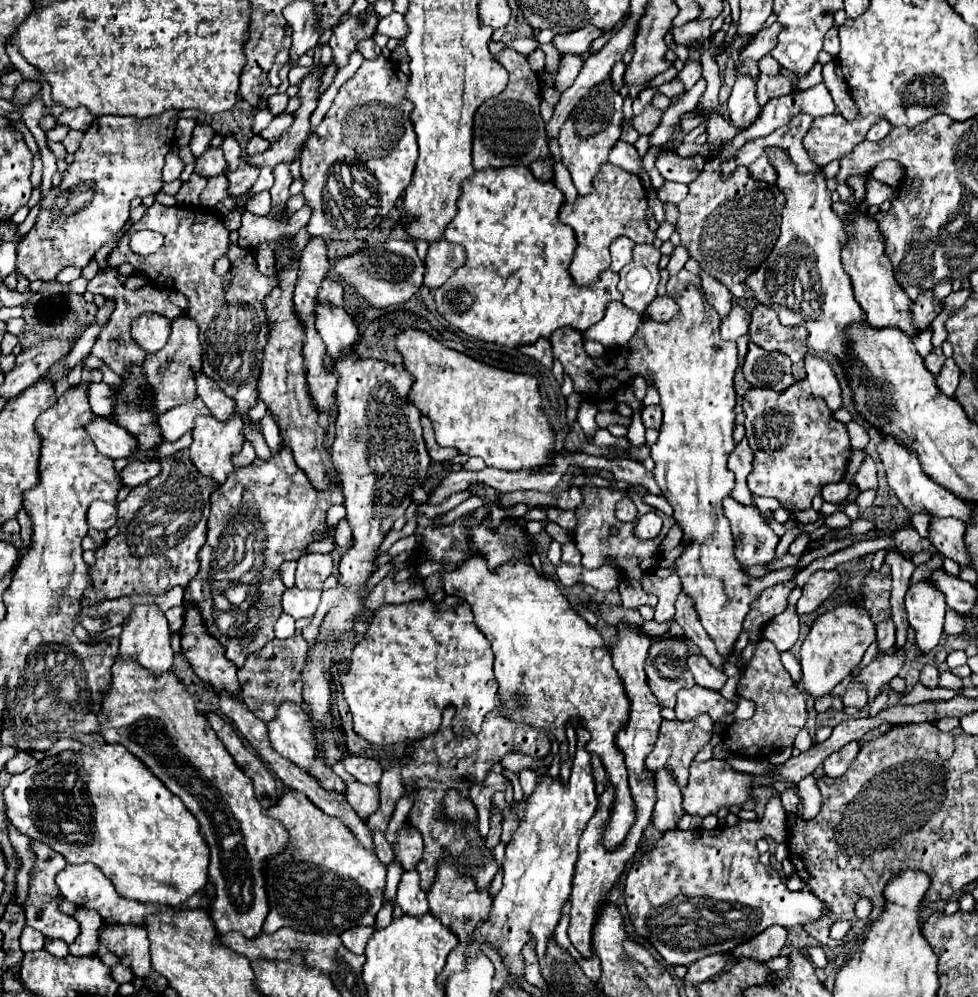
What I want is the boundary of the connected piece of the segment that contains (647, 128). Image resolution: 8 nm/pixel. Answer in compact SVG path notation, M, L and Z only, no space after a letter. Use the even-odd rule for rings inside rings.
M647 106L643 110L643 114L639 114L639 116L631 118L631 120L623 118L621 120L621 130L635 128L639 134L651 134L659 126L659 120L661 120L661 112L653 110L653 106Z

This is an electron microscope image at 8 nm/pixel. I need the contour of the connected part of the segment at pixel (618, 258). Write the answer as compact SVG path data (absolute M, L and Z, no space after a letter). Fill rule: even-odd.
M625 236L613 240L613 244L611 244L611 260L613 260L611 270L619 272L625 264L629 264L633 258L633 248L635 248L635 242Z

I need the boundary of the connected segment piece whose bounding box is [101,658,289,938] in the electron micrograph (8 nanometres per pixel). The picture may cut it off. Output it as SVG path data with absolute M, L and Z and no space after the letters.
M115 658L111 672L113 672L113 684L103 698L103 712L101 712L101 722L105 724L105 732L101 732L103 738L109 744L125 746L195 814L195 818L201 824L201 832L211 846L209 880L217 886L209 916L213 918L219 934L237 930L245 938L255 938L261 932L261 926L269 912L263 866L269 856L285 850L289 842L285 826L279 820L265 816L263 806L257 802L253 794L251 778L229 756L223 742L207 724L205 716L195 710L193 698L173 672L155 678L145 668L141 668L133 658Z

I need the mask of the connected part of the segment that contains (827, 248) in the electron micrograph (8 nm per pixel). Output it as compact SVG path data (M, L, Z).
M769 148L767 154L769 154L769 160L773 160L773 166L777 168L777 174L779 174L777 186L785 194L787 202L785 202L785 208L781 212L781 216L783 216L781 234L779 234L769 258L747 278L747 290L753 292L753 298L759 304L773 308L783 326L805 326L809 332L811 352L815 352L819 356L823 356L823 354L833 356L841 364L847 364L847 358L853 352L853 344L849 342L847 330L851 324L863 324L865 322L865 312L857 304L853 290L851 290L851 280L841 266L841 250L847 246L849 236L843 228L841 218L831 210L831 194L825 188L823 174L819 174L819 172L799 174L795 170L793 162L783 154L783 150Z

